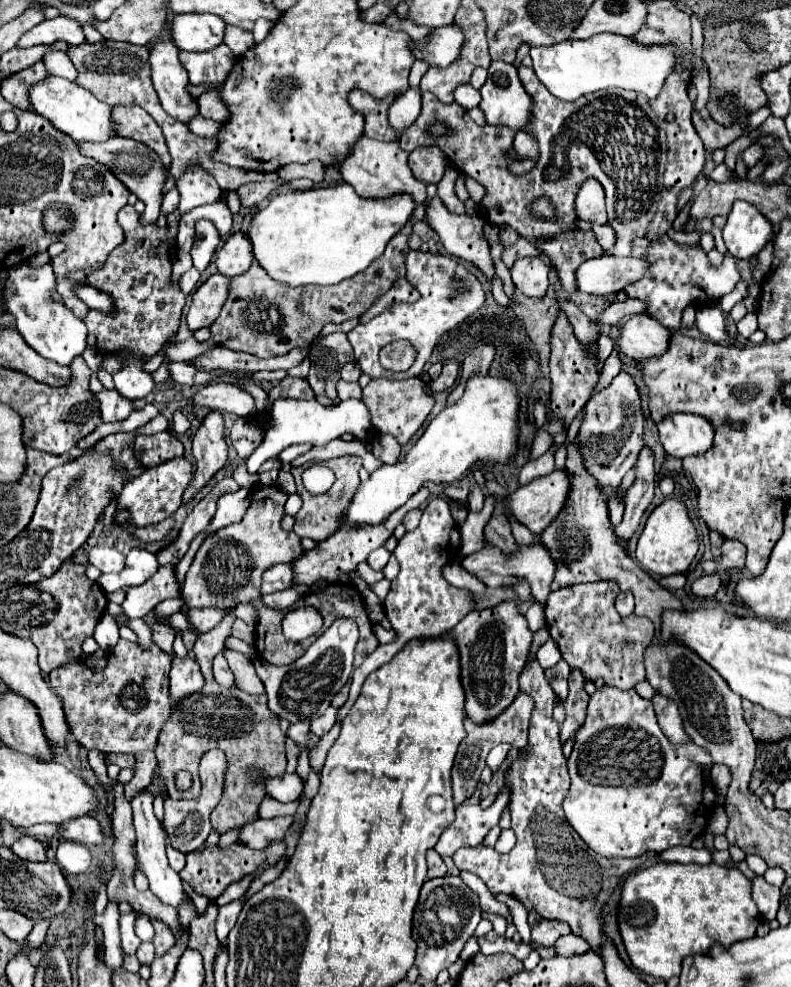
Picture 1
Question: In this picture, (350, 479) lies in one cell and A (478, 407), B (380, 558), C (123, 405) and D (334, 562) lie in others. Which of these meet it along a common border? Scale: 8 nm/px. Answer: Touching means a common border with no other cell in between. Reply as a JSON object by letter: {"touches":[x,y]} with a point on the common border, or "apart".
{"A":{"touches":[350,502]},"B":"apart","C":"apart","D":{"touches":[331,534]}}

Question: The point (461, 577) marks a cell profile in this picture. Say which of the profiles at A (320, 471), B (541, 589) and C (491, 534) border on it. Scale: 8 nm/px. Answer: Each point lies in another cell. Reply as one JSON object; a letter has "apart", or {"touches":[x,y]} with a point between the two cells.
{"A":"apart","B":{"touches":[471,574]},"C":"apart"}

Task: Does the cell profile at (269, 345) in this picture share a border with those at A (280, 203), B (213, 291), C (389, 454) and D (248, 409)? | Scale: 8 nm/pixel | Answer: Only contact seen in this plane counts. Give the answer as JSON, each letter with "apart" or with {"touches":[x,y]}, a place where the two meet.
{"A":{"touches":[329,284]},"B":{"touches":[223,304]},"C":"apart","D":"apart"}

